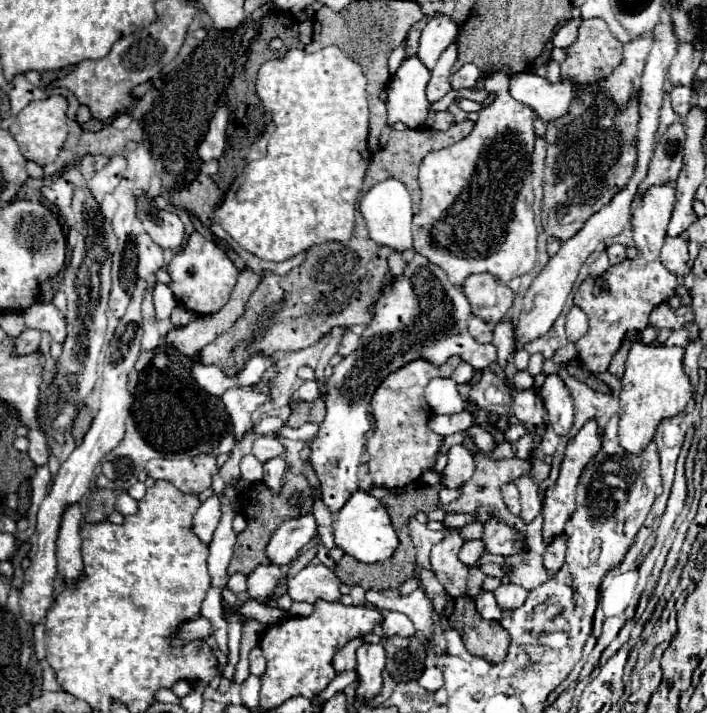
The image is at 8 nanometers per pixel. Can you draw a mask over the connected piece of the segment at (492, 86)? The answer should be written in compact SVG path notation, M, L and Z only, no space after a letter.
M501 71L486 77L484 89L494 95L494 101L486 105L474 129L468 137L454 145L432 151L420 165L420 189L422 203L418 215L414 215L412 235L414 249L430 263L442 267L454 285L462 285L472 273L490 273L500 283L508 283L514 277L530 273L536 263L536 223L532 211L532 149L534 149L534 109L516 101L509 91L510 77Z

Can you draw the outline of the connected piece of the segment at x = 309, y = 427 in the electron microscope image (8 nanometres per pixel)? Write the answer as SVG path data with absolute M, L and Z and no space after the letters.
M304 423L300 429L284 427L278 435L280 435L280 437L288 437L288 439L298 439L298 441L310 443L312 437L316 437L316 433L318 433L318 425L316 425L316 423Z

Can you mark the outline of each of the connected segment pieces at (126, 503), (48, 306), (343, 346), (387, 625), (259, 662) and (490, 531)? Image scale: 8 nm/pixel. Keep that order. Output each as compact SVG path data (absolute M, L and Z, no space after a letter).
M120 495L120 497L116 499L116 511L122 513L124 517L126 517L126 515L132 515L132 513L138 511L138 501L132 499L130 495Z
M34 303L24 311L26 327L38 327L48 331L56 343L64 343L66 339L66 323L60 317L58 309L52 303Z
M346 329L344 335L342 335L342 343L340 343L340 347L338 347L338 353L340 353L342 357L346 357L346 355L352 353L356 347L358 347L358 335L352 333L350 329Z
M380 611L384 621L382 621L382 629L386 637L398 635L398 637L412 637L416 633L412 621L408 621L408 617L404 617L402 613L392 613L392 611Z
M255 647L251 650L249 654L249 670L252 675L260 677L266 669L266 661L264 661L264 655L260 651L259 647Z
M490 519L490 521L484 523L482 541L488 547L488 551L496 553L496 555L510 555L516 549L524 549L522 539L514 531L514 527L506 525L506 523L498 521L498 519Z

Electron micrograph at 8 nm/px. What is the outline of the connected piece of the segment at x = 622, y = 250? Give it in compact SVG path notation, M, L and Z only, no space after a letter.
M612 245L606 249L608 253L608 259L610 259L610 265L616 265L616 263L622 263L626 259L626 247L624 245Z

